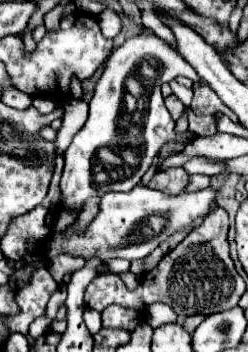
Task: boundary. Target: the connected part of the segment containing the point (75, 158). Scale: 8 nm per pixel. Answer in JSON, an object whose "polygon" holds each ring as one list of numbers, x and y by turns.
{"polygon":[[139,32,111,52,89,102,89,120,65,150,65,168,61,176,63,204,81,208,91,196,103,196,111,190,129,192,141,182,161,146,179,138,173,132,175,122,161,96,161,84,177,76,201,82,193,66,155,34]]}

